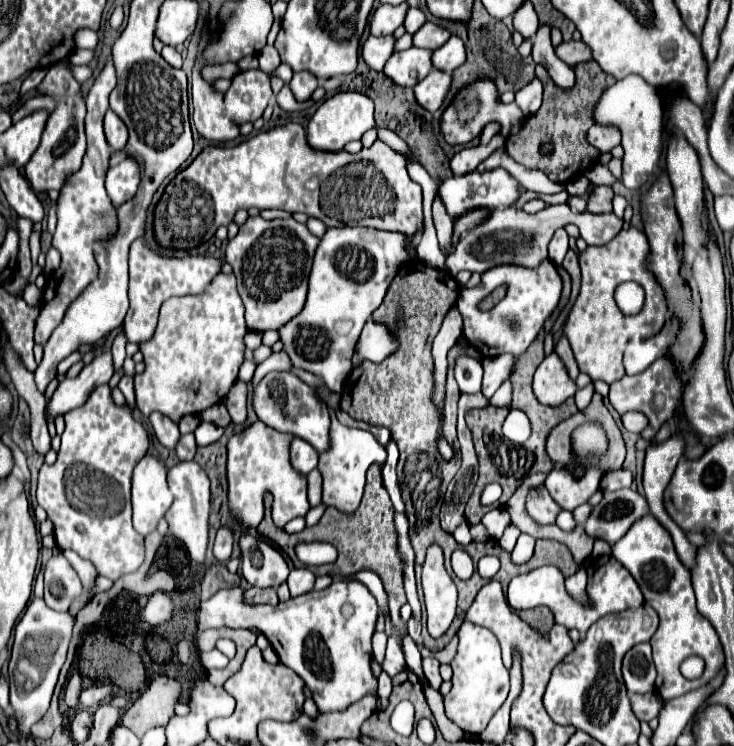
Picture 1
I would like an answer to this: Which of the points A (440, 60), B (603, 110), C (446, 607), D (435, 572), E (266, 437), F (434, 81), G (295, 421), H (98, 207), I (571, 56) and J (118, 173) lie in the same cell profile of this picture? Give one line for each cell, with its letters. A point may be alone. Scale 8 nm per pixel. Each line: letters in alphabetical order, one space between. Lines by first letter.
A
B
C D
E
F
G
H
I
J

